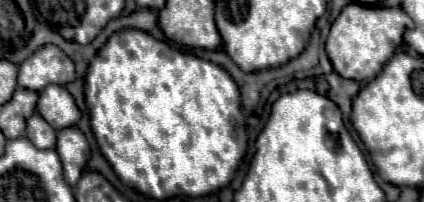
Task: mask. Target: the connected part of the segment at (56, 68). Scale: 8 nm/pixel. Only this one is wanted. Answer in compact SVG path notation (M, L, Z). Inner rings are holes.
M44 45L20 65L18 87L42 91L50 83L68 85L74 77L76 73L72 59L60 47Z

